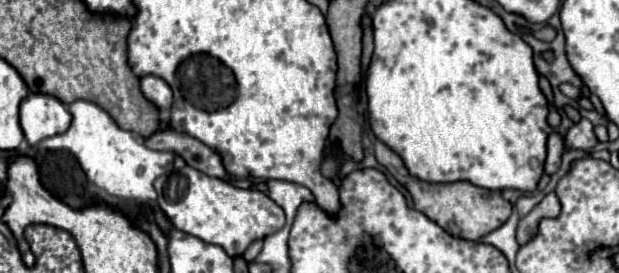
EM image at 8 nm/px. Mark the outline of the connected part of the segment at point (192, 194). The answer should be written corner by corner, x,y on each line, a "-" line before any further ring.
188,165
164,179
158,201
168,201
168,209
162,211
178,231
220,245
230,257
242,255
254,239
276,233
284,225
284,211
266,193
234,187
224,179
208,177

